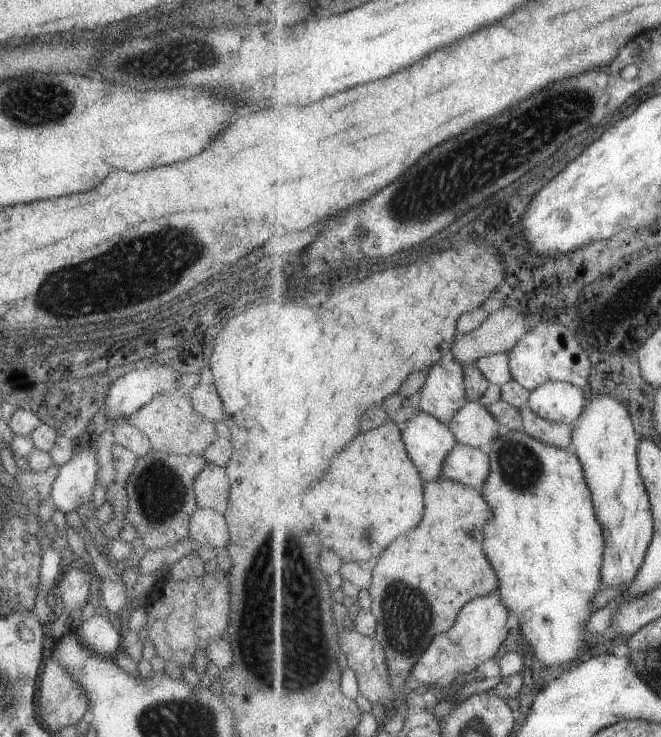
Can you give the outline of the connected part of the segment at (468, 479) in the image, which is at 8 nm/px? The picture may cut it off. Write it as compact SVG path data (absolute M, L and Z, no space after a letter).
M457 442L445 456L441 474L445 479L467 484L483 493L485 482L491 473L491 459L479 448Z

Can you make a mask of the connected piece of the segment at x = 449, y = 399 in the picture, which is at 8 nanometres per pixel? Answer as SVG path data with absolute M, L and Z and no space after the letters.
M454 357L446 365L435 364L428 369L425 384L417 396L419 408L449 425L455 416L455 412L459 412L467 402L465 392L464 365Z

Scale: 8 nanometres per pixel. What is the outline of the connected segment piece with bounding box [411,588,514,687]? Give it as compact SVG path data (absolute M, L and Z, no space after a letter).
M500 588L489 596L475 598L464 607L452 630L437 634L427 652L419 658L417 665L413 666L411 676L422 686L436 687L445 684L446 677L459 679L463 674L476 671L487 660L496 659L502 654L503 642L507 640L507 634L513 624L513 614L503 601Z

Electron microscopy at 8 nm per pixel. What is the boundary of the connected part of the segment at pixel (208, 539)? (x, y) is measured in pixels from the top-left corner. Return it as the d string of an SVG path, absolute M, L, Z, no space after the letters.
M196 507L187 520L187 530L188 536L199 546L224 549L230 540L224 517L209 508Z

